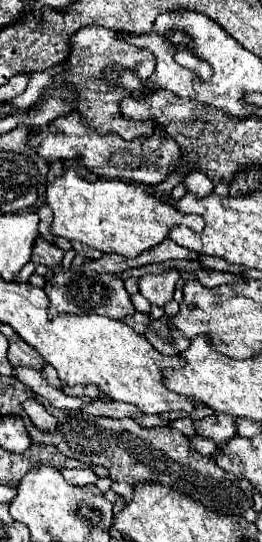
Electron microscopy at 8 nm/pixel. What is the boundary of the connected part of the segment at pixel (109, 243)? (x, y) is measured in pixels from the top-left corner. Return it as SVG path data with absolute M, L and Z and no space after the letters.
M65 170L63 176L47 186L47 202L53 210L53 236L61 236L69 242L79 240L105 254L121 254L127 258L135 258L141 252L155 248L177 226L187 226L195 232L201 232L205 226L199 216L183 216L171 204L149 196L143 186L123 180L101 180L91 184L79 178L75 170Z

